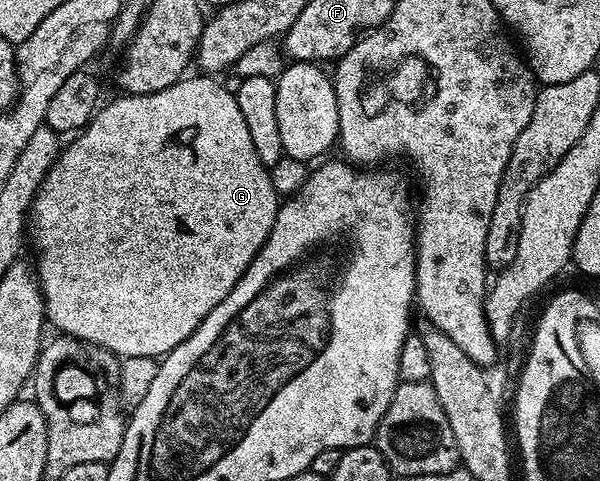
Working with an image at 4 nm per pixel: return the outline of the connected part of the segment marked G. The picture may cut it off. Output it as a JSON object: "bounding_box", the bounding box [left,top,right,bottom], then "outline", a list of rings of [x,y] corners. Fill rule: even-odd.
{"bounding_box":[28,77,280,360],"outline":[[[183,77],[178,82],[168,85],[168,89],[160,89],[151,95],[123,94],[121,96],[122,99],[112,100],[107,107],[106,104],[99,106],[98,110],[94,113],[93,119],[71,138],[74,140],[67,147],[65,144],[59,150],[58,159],[52,165],[52,169],[48,169],[48,173],[44,177],[40,189],[34,194],[34,201],[31,203],[28,212],[28,235],[29,238],[34,238],[34,251],[38,254],[38,280],[36,280],[36,283],[42,292],[42,301],[46,304],[45,318],[48,320],[49,326],[51,323],[58,330],[55,332],[61,333],[63,336],[80,339],[84,343],[94,343],[98,347],[108,349],[123,360],[132,357],[158,359],[161,356],[167,355],[172,349],[176,349],[176,345],[180,345],[180,341],[187,339],[198,328],[200,321],[204,321],[204,317],[208,317],[208,313],[212,313],[212,309],[216,309],[216,305],[220,305],[220,301],[224,301],[224,297],[228,297],[228,293],[232,293],[236,281],[240,281],[240,277],[248,269],[248,265],[258,256],[260,249],[268,241],[268,233],[272,233],[272,225],[276,221],[276,213],[280,206],[280,196],[276,193],[276,189],[272,189],[269,170],[260,161],[260,157],[256,157],[256,149],[252,146],[252,136],[248,133],[248,125],[244,122],[244,117],[240,113],[238,96],[227,93],[217,78],[190,78]]]}

